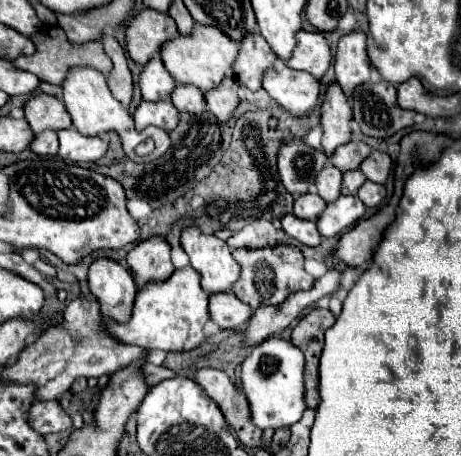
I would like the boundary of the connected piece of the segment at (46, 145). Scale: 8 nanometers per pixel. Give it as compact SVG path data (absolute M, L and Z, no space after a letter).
M55 131L39 133L31 143L31 151L37 155L57 155L57 149L59 149L59 141Z

